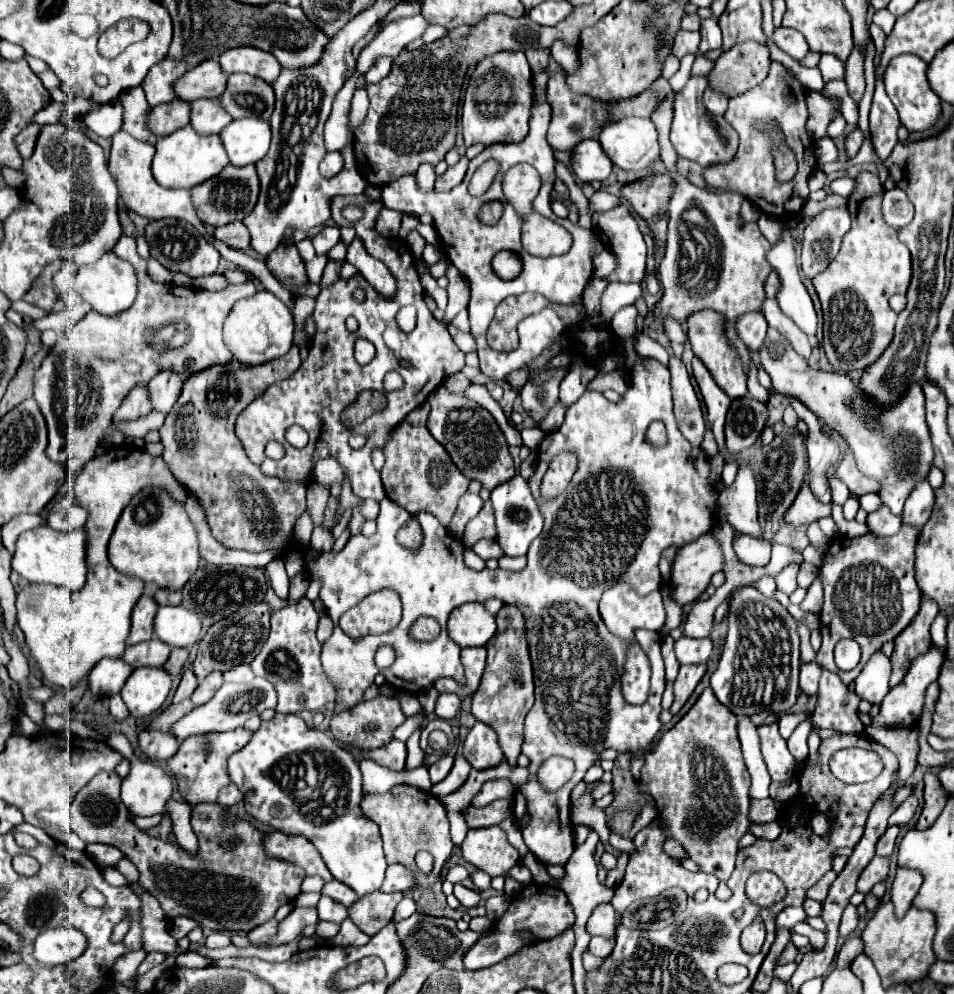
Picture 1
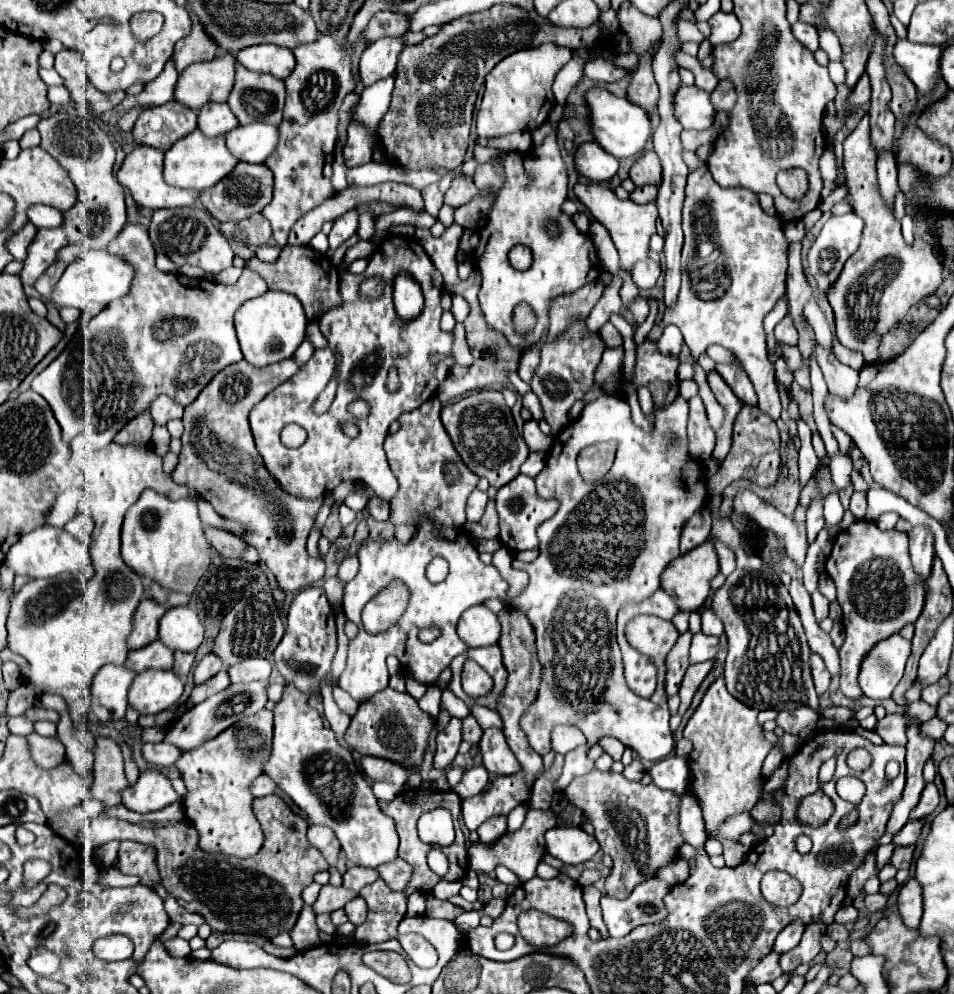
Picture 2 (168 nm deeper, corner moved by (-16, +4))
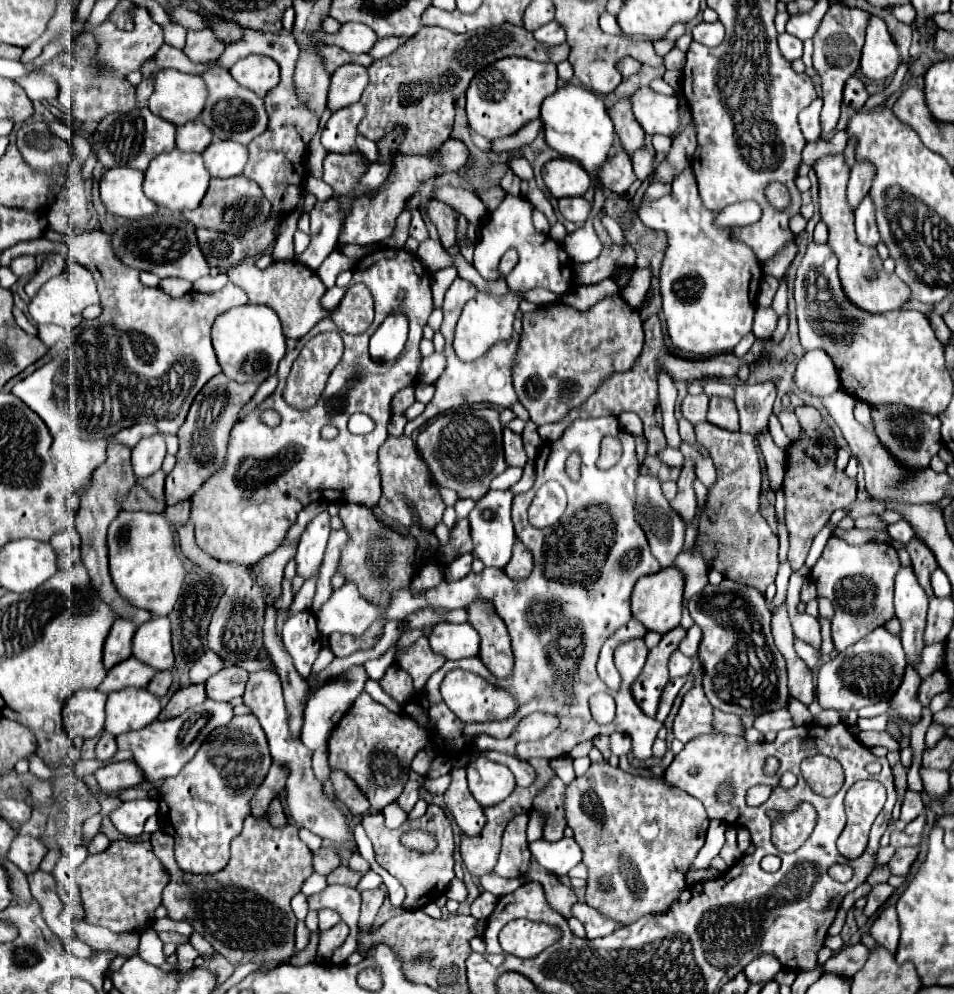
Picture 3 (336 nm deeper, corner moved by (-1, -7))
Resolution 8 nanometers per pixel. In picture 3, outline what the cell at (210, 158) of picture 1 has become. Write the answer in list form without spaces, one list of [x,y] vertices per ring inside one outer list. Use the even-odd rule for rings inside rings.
[[[175,148],[173,152],[165,152],[151,160],[149,168],[145,170],[145,182],[143,192],[147,198],[151,198],[157,206],[165,206],[169,210],[193,210],[203,200],[207,186],[209,186],[209,172],[205,170],[203,156],[195,152],[181,152]]]

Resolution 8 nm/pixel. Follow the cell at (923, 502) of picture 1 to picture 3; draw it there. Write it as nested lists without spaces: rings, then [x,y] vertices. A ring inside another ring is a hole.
[[[901,566],[895,576],[895,614],[901,622],[901,642],[909,664],[917,664],[923,650],[923,630],[929,598],[917,584],[911,566]]]

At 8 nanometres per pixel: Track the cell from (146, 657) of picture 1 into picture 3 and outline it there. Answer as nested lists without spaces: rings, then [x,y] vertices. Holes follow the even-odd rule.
[[[135,656],[123,660],[121,664],[113,666],[105,680],[101,682],[99,690],[109,694],[109,692],[115,692],[115,690],[121,690],[121,688],[127,688],[127,686],[135,686],[135,688],[147,688],[149,680],[155,676],[155,670],[149,668],[147,664],[141,664],[141,660],[137,660]]]

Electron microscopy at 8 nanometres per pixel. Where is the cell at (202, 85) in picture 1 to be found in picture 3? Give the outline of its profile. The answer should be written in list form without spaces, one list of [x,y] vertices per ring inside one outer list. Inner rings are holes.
[[[169,68],[157,74],[155,92],[149,98],[149,110],[171,124],[181,126],[201,114],[205,100],[207,88],[201,76]]]

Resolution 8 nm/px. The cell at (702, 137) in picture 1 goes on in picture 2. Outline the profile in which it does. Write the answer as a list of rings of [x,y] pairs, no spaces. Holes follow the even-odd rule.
[[[680,85],[674,93],[674,117],[684,129],[708,129],[714,123],[714,107],[708,103],[708,93],[698,87]]]

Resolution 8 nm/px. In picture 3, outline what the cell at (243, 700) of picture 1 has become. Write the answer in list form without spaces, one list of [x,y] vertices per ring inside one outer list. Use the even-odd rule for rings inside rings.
[[[205,700],[199,706],[189,708],[185,714],[171,718],[171,720],[155,720],[149,726],[135,730],[135,732],[125,732],[117,736],[119,750],[131,750],[133,760],[137,766],[143,770],[145,778],[151,780],[163,780],[169,776],[177,776],[179,770],[195,756],[199,746],[205,742],[205,738],[213,732],[217,726],[229,724],[233,718],[233,706],[229,702],[215,702],[215,700]]]

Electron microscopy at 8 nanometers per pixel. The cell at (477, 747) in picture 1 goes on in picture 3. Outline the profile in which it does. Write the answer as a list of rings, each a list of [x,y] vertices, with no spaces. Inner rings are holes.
[[[483,756],[467,766],[467,780],[471,794],[483,808],[505,800],[515,788],[515,778],[511,770]]]

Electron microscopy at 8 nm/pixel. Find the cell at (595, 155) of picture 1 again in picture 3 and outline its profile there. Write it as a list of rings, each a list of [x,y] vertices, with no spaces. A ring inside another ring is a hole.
[[[567,158],[547,162],[543,168],[543,180],[555,198],[583,196],[591,186],[591,178],[583,166]]]

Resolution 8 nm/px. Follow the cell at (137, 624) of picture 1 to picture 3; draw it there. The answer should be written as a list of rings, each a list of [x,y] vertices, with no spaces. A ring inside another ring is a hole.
[[[117,618],[113,622],[113,628],[111,628],[109,638],[105,640],[105,648],[103,648],[103,664],[107,670],[131,656],[131,644],[133,644],[135,630],[137,630],[137,626],[125,618]]]

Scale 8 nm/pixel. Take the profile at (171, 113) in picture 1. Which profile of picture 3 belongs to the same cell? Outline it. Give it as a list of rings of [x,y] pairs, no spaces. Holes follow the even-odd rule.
[[[147,106],[135,108],[127,114],[109,114],[99,122],[97,132],[93,134],[97,156],[105,168],[129,166],[137,170],[147,170],[149,162],[163,152],[175,148],[175,126],[159,116],[155,116]]]

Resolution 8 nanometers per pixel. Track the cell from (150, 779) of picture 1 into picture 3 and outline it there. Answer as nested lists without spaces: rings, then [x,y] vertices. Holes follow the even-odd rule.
[[[141,798],[141,800],[131,800],[131,802],[123,802],[119,808],[115,808],[109,816],[111,816],[111,822],[113,826],[129,836],[129,838],[135,838],[143,832],[143,824],[149,816],[157,814],[157,800],[153,798]]]

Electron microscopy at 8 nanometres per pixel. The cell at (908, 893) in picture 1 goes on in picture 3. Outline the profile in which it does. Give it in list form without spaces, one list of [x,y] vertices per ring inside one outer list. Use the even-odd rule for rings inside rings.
[[[887,904],[881,914],[877,916],[877,920],[873,922],[871,926],[871,936],[881,944],[885,946],[889,952],[895,952],[897,950],[897,944],[899,944],[899,934],[901,934],[901,928],[899,928],[899,918],[897,918],[897,910],[895,910],[895,904]]]

